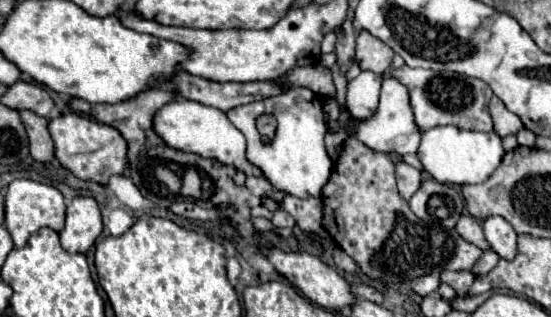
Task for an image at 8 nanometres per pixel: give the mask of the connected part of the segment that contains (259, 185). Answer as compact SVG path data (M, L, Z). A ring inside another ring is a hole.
M247 176L245 186L247 186L255 196L259 196L259 198L269 196L269 198L273 198L275 202L281 202L281 198L283 198L283 194L281 194L277 188L273 188L271 182L269 182L267 178L263 178L263 176L261 176L261 178L257 178L257 176Z

